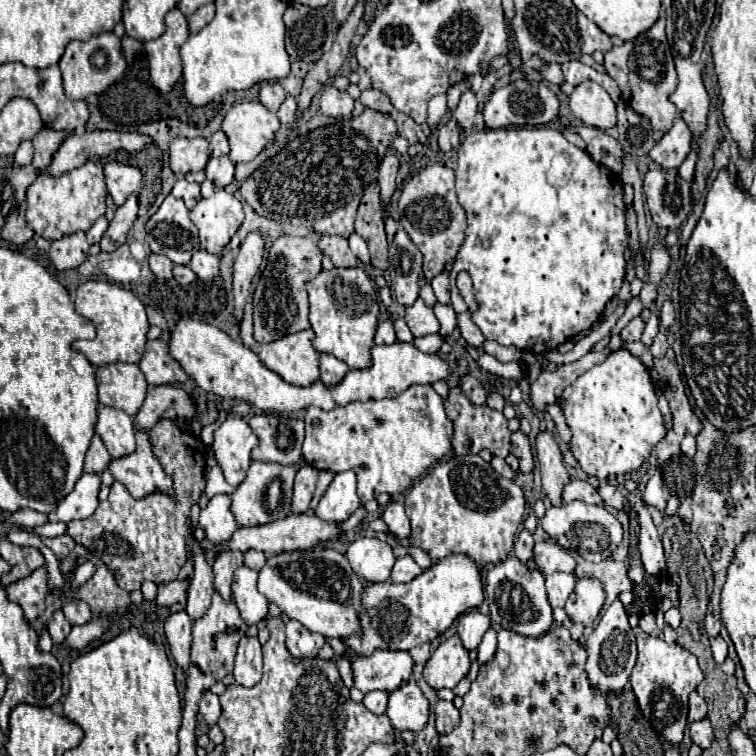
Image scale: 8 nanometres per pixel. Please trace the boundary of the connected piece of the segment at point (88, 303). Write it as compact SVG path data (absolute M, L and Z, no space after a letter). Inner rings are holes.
M87 281L77 287L75 311L89 319L97 329L95 339L71 343L71 347L75 351L81 351L91 361L91 365L101 367L117 361L137 363L141 359L147 341L145 335L149 329L149 321L145 315L145 305L131 291L125 291L123 287L109 281Z

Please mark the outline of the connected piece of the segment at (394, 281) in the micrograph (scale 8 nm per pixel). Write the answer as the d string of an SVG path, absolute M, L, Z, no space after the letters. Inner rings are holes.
M405 229L395 233L395 239L389 247L389 275L391 275L391 289L397 295L397 301L413 305L419 297L419 289L425 285L425 277L421 271L421 253L415 243L407 237Z

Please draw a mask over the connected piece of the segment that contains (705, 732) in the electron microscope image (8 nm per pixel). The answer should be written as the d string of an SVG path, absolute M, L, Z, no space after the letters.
M707 717L701 719L701 721L691 723L689 731L691 731L691 741L697 743L701 749L711 747L711 743L713 743L713 729L711 729L711 723L709 723Z

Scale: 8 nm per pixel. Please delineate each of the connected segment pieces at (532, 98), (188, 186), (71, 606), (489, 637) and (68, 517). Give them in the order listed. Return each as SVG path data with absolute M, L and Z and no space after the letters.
M525 77L511 81L505 87L499 87L491 93L489 101L485 103L483 117L489 129L503 129L503 127L535 127L545 125L555 119L559 113L559 97L551 91L543 81L529 81Z
M179 179L175 185L173 185L173 191L171 191L175 197L183 199L187 209L193 209L197 205L197 201L201 199L201 191L199 191L199 185L197 183L189 183L185 179Z
M83 599L65 603L65 605L63 605L63 613L65 613L65 617L69 619L71 625L85 625L85 623L91 619L89 605L87 605Z
M493 627L485 633L485 637L483 637L477 651L479 651L479 663L487 663L495 655L495 651L497 651L497 633L495 633Z
M81 475L75 489L49 513L49 521L69 523L73 519L91 517L99 505L99 499L97 499L99 487L101 487L99 475Z

